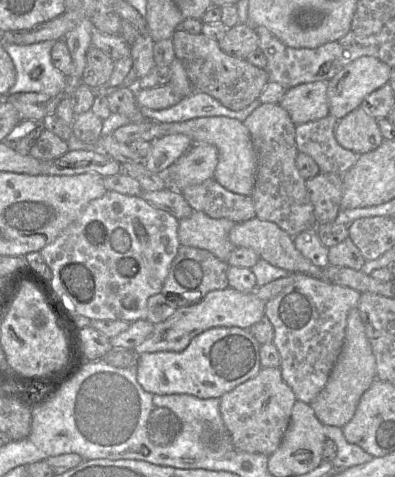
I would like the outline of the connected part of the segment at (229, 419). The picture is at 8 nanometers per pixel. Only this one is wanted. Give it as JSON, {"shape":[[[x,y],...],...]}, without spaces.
{"shape":[[[280,367],[262,368],[255,377],[220,398],[220,413],[238,450],[270,456],[284,438],[296,401],[294,392],[282,378]]]}

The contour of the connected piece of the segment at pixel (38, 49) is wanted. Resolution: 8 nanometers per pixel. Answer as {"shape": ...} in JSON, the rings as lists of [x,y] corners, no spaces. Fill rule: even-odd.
{"shape":[[[48,40],[29,45],[4,45],[16,69],[16,82],[8,95],[57,95],[67,89],[67,77],[52,62],[51,50],[54,43],[55,41]]]}

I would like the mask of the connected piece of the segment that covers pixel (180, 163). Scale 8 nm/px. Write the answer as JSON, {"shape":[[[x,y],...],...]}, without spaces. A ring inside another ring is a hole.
{"shape":[[[208,143],[193,144],[165,170],[165,188],[182,192],[189,186],[212,179],[218,161],[219,153],[216,146]]]}

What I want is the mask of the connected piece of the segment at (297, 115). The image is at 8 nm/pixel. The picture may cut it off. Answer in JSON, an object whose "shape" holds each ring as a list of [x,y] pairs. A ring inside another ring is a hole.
{"shape":[[[316,81],[299,84],[287,89],[279,104],[287,111],[295,125],[322,119],[329,115],[327,86],[328,81]]]}

